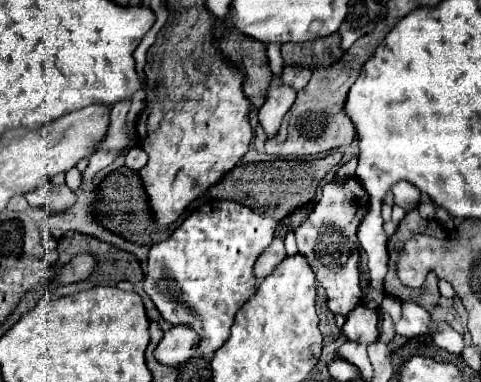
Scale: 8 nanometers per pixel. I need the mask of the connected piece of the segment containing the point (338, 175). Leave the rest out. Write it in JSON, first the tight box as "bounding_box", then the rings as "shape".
{"bounding_box":[335,158,357,184],"shape":[[[351,158],[343,166],[339,166],[339,170],[335,172],[335,182],[343,184],[347,178],[355,178],[355,168],[357,168],[357,158]]]}

